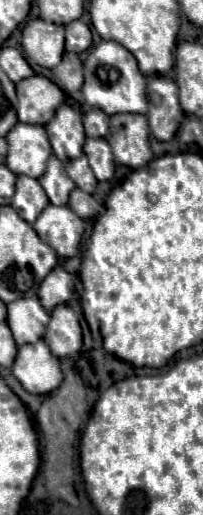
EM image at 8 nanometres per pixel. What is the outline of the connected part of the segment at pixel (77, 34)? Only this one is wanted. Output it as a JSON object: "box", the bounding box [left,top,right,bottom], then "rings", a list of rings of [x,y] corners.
{"box":[61,21,91,53],"rings":[[[73,21],[69,25],[61,25],[65,29],[66,52],[83,53],[91,47],[91,31],[83,21]]]}

